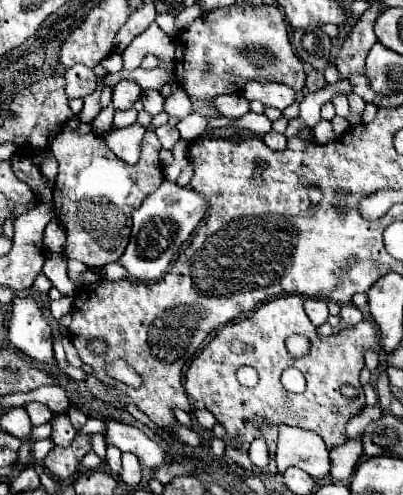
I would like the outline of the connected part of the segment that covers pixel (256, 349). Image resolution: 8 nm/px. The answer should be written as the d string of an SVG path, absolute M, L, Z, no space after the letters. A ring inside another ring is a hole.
M282 296L274 298L266 304L262 304L252 316L236 322L236 324L226 324L222 326L216 336L206 344L206 348L192 360L192 364L186 370L186 382L184 388L192 400L202 400L206 408L216 416L216 420L228 430L226 436L226 456L232 458L238 466L242 466L246 472L252 474L274 474L276 466L266 466L258 468L250 462L248 458L248 446L254 438L264 438L270 454L274 454L274 442L276 442L276 426L288 424L304 430L312 430L320 434L330 448L344 444L344 424L348 418L354 414L362 412L364 408L364 394L360 392L360 370L364 368L364 352L380 352L380 336L378 328L374 322L360 322L354 328L344 328L340 330L338 336L330 338L320 338L316 334L316 326L306 318L306 312L302 308L302 298L300 296ZM292 334L302 334L310 338L310 354L308 358L300 358L300 372L306 376L306 392L304 394L290 394L284 390L280 384L280 374L290 368L298 366L296 360L292 360L284 348L284 340ZM240 340L244 344L244 352L236 354L232 352L232 342ZM240 366L252 366L260 374L260 380L254 388L246 388L238 382L236 370ZM350 384L358 390L356 400L348 400L342 396L342 386ZM252 416L264 416L268 418L274 426L262 424L260 430L250 424ZM240 438L240 446L234 446L234 440Z

